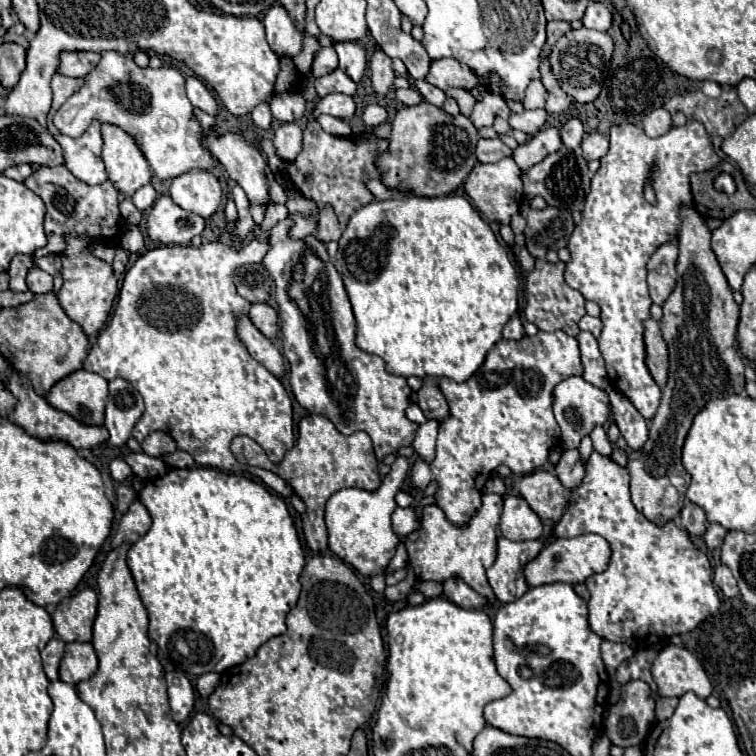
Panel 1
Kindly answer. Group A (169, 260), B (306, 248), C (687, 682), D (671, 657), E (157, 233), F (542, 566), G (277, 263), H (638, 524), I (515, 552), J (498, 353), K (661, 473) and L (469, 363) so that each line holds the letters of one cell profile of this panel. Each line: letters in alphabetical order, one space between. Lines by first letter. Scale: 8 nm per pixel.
A
B G
C D
E
F
H
I
J
K
L

